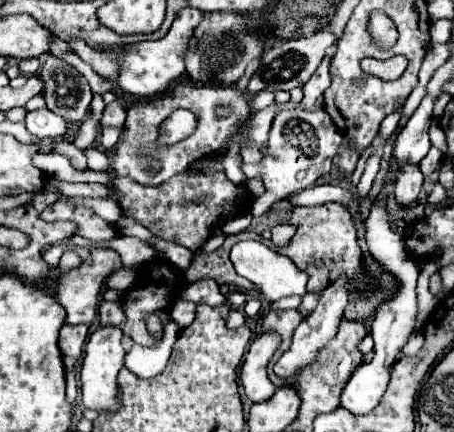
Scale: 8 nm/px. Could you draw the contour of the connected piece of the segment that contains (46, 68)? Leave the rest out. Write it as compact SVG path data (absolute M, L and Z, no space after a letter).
M46 56L40 72L46 106L68 122L80 122L90 106L92 92L86 78L56 56Z

